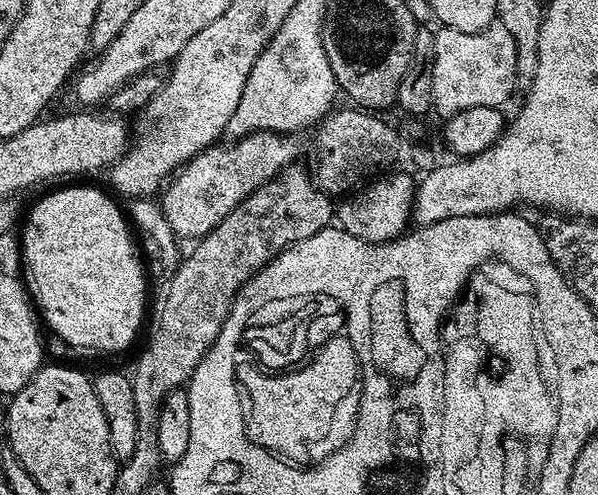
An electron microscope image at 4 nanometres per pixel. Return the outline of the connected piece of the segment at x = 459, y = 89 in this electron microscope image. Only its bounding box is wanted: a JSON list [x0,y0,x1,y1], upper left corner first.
[431,21,519,117]

